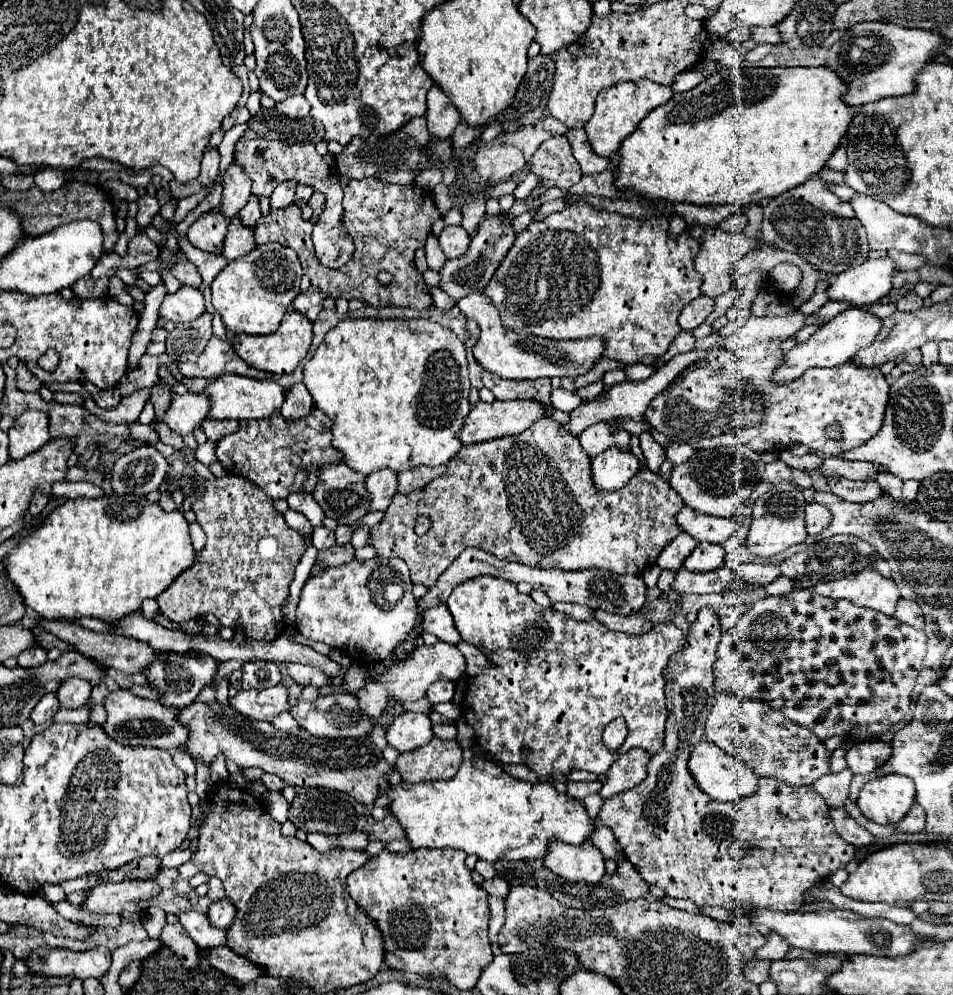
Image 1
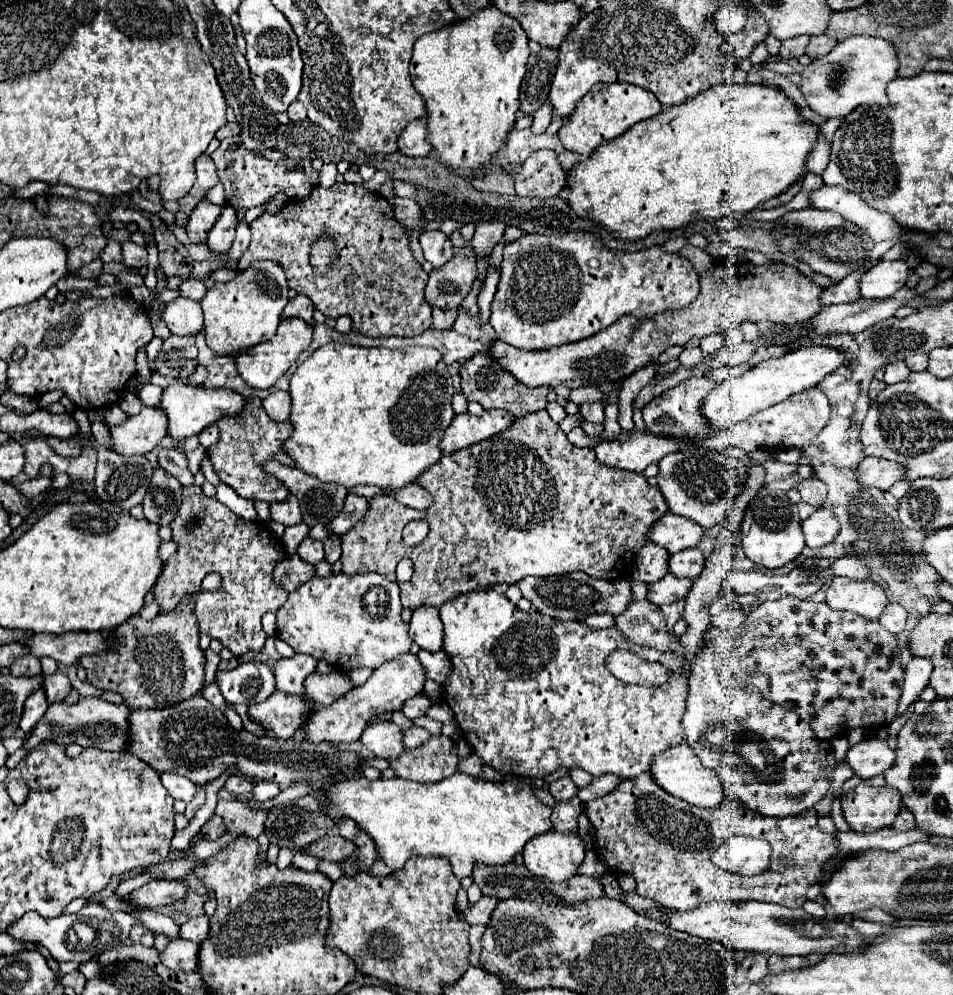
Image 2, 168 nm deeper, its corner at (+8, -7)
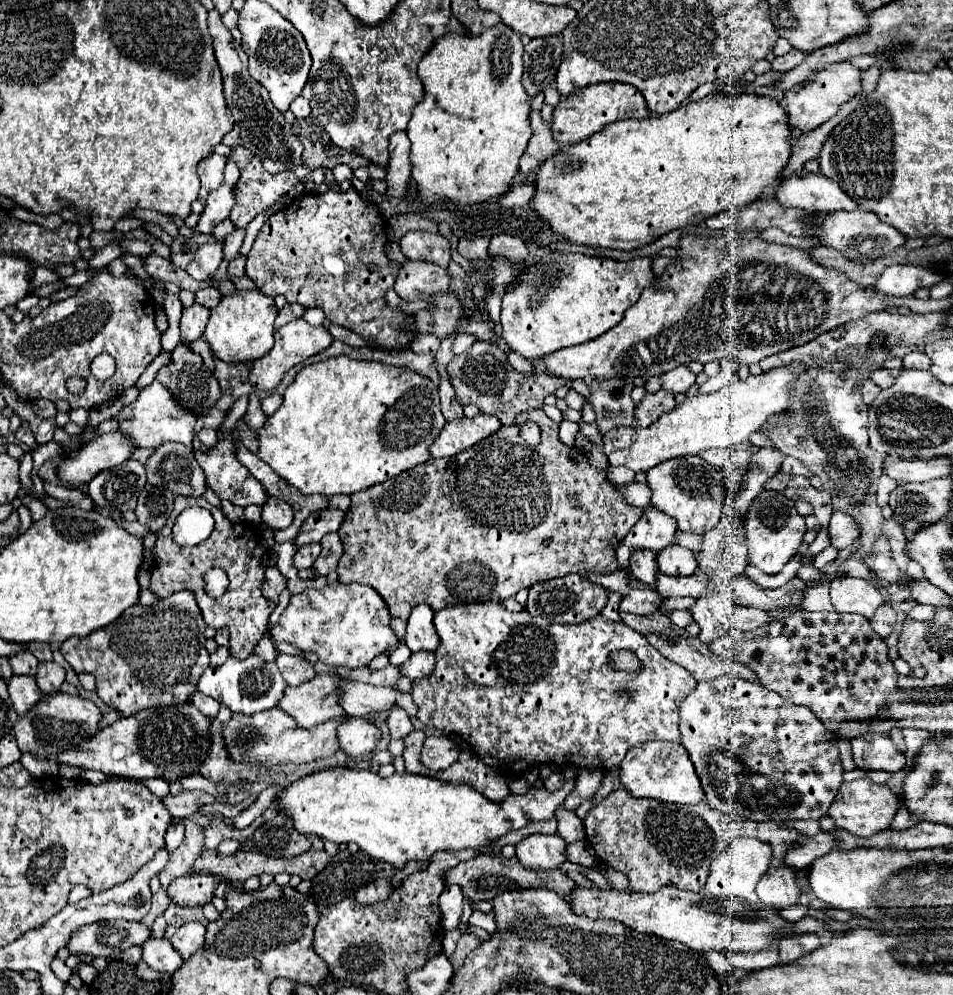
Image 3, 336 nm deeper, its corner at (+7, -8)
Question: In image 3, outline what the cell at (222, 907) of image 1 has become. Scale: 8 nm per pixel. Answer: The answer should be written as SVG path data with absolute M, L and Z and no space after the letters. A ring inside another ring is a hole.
M190 921L190 923L180 925L178 931L174 933L174 937L172 937L170 941L172 941L172 945L176 947L176 951L178 951L184 959L188 959L188 957L194 955L198 949L204 947L204 933L206 933L206 931L204 931L204 925Z

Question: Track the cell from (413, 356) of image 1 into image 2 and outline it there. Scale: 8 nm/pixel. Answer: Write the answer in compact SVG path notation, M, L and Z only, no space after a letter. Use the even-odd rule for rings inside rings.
M325 344L315 350L291 378L293 434L283 450L301 472L335 482L345 488L371 484L379 488L403 488L413 482L429 464L441 458L439 440L453 420L451 376L435 348L409 346L405 350L359 348L351 344Z

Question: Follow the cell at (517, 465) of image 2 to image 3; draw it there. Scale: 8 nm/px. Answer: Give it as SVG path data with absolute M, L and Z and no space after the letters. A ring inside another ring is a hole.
M532 409L532 411L524 411L518 415L514 425L502 425L494 435L482 439L480 443L476 443L474 447L446 457L446 459L430 459L406 473L400 473L398 477L384 481L382 485L374 485L370 489L364 489L362 493L354 493L352 497L352 505L346 511L346 519L338 531L342 545L344 545L344 553L338 561L338 581L340 583L364 583L374 587L384 601L388 603L388 609L392 613L392 617L402 617L408 619L412 609L418 603L428 603L434 611L440 611L442 607L448 605L458 605L458 603L476 603L476 601L504 601L508 597L514 597L520 589L528 589L534 583L540 581L548 581L554 577L564 577L570 573L578 573L578 575L586 575L586 573L612 573L616 571L618 559L616 559L616 547L622 541L622 537L626 537L626 533L636 525L638 517L642 517L642 513L646 511L646 507L634 507L628 505L624 495L618 491L618 487L608 479L608 469L598 469L594 467L588 457L570 445L564 445L558 437L558 423L550 421L550 417L542 411L542 409ZM526 421L534 421L540 427L540 443L530 447L522 437L520 437L520 427Z

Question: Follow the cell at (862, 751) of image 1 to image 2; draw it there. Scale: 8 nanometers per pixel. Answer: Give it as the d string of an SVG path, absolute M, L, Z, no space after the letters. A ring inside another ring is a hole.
M863 740L851 746L851 750L847 752L847 762L855 774L867 780L891 768L895 762L895 752L887 746L885 740Z

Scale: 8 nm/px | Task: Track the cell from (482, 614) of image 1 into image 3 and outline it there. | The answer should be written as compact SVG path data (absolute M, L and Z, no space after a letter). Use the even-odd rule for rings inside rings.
M464 603L464 605L454 605L454 607L444 607L442 611L436 613L434 617L434 625L440 637L440 645L436 649L436 669L428 679L418 679L414 681L414 689L412 689L412 697L414 703L418 705L418 719L426 725L426 727L436 727L442 729L446 733L458 733L470 747L472 751L476 751L476 755L490 767L496 767L500 773L506 773L506 777L516 777L516 775L524 775L526 771L544 765L544 763L556 763L556 765L574 765L580 769L600 769L604 773L618 773L618 763L622 763L622 757L626 757L626 753L640 743L646 741L654 741L654 739L662 739L662 741L680 741L680 731L678 731L678 705L684 701L686 695L692 693L692 689L696 687L694 677L690 677L690 673L686 673L686 669L682 669L680 665L668 661L666 657L662 657L656 649L652 649L652 645L646 641L646 637L642 637L640 633L632 631L628 625L624 623L614 623L608 621L604 615L594 617L592 621L584 621L578 625L558 625L558 623L550 623L542 617L534 617L528 611L522 613L512 613L508 611L502 603ZM616 649L630 649L634 651L640 661L642 661L642 671L640 673L624 673L624 671L614 671L608 665L608 655Z

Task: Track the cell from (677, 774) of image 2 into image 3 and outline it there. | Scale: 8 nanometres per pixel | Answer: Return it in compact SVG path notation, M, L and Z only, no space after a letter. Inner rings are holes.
M648 741L628 751L620 765L620 781L634 797L650 797L676 805L696 805L704 801L704 789L682 743Z

